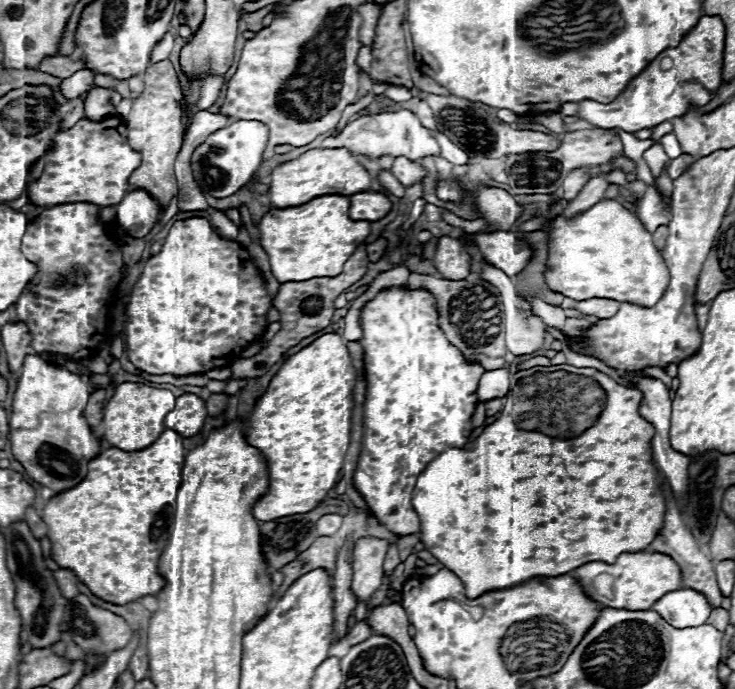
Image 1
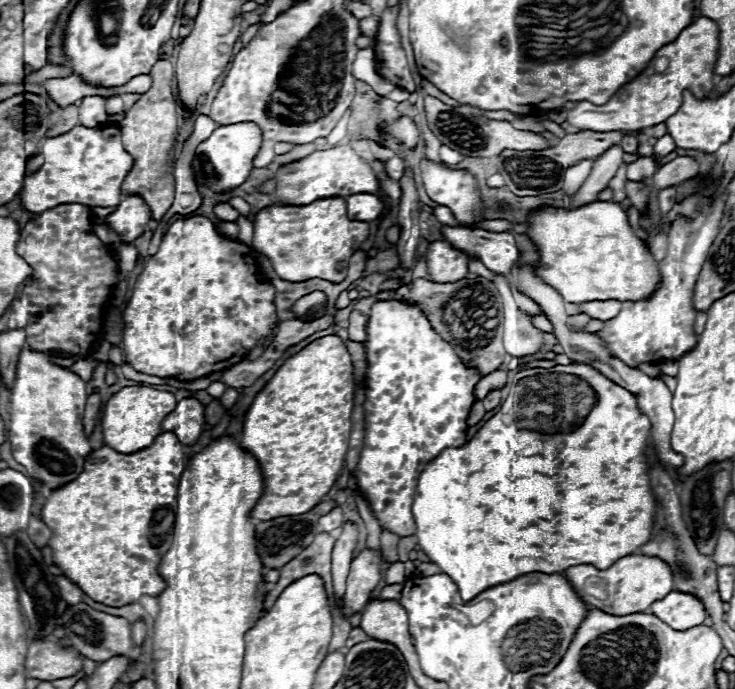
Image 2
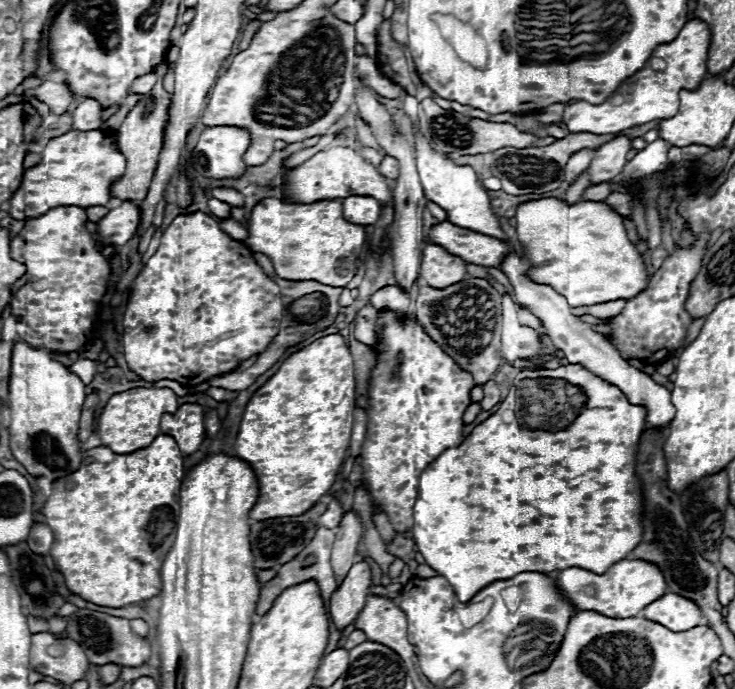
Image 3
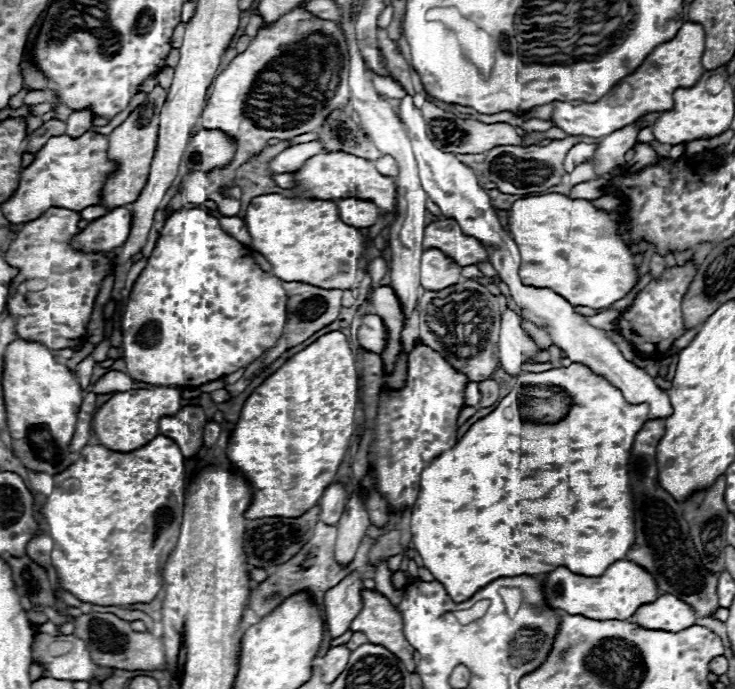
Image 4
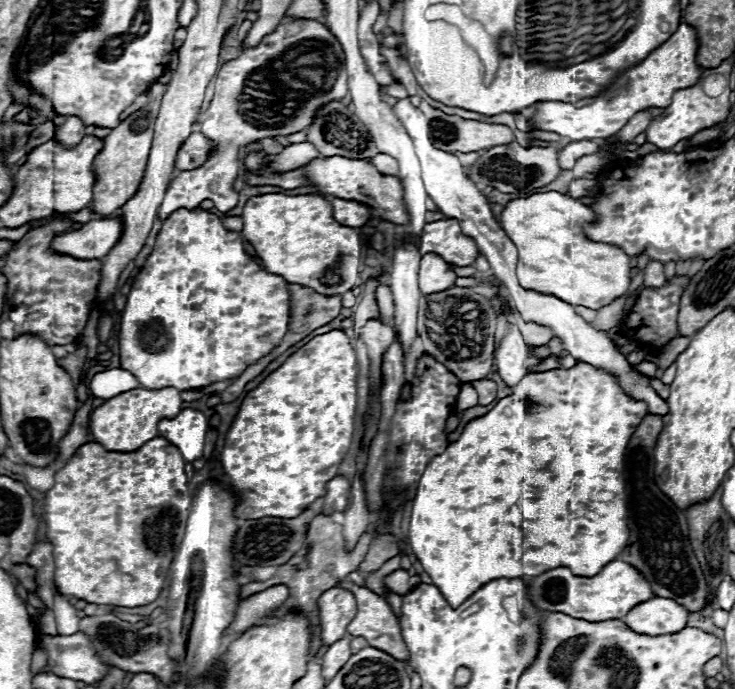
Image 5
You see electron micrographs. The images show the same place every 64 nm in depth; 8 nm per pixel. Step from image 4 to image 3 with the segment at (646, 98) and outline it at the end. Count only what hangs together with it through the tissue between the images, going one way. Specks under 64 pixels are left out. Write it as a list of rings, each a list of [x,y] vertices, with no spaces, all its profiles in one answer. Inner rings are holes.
[[[690,20],[684,24],[684,28],[678,32],[678,36],[668,42],[660,44],[652,56],[666,60],[666,70],[656,72],[650,66],[644,66],[640,72],[624,80],[618,90],[604,102],[604,104],[590,104],[590,102],[576,102],[572,106],[566,106],[562,122],[566,124],[568,132],[592,132],[592,134],[618,134],[622,130],[652,122],[652,120],[664,120],[676,114],[680,98],[680,90],[696,90],[700,88],[702,80],[708,74],[706,62],[708,62],[708,50],[710,50],[712,34],[704,20]]]

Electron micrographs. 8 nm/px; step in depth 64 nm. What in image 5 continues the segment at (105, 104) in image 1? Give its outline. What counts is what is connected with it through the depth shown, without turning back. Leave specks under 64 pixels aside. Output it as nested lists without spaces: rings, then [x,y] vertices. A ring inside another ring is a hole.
[[[68,116],[66,122],[58,128],[56,132],[56,138],[66,146],[66,148],[72,148],[72,144],[78,144],[84,136],[84,122],[78,118],[78,116]]]

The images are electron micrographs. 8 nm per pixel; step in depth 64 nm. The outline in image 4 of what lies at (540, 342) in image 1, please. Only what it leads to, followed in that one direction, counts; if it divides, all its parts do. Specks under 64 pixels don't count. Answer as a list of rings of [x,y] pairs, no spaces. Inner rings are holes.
[[[506,308],[502,314],[502,330],[500,330],[500,366],[508,374],[520,374],[520,364],[534,360],[540,352],[538,344],[526,334],[520,326],[520,320],[514,310]]]

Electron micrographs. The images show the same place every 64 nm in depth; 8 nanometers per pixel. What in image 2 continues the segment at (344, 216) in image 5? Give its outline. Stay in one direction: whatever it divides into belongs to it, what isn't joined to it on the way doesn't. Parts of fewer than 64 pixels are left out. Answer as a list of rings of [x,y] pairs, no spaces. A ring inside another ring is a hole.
[[[352,194],[346,198],[346,204],[348,204],[348,218],[364,222],[376,220],[386,208],[386,202],[376,194]]]

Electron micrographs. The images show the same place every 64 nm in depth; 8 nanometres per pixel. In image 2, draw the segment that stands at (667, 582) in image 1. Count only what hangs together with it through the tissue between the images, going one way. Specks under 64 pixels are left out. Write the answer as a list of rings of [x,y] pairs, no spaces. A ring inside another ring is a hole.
[[[630,554],[624,556],[620,560],[616,560],[616,564],[612,564],[606,570],[598,570],[592,564],[580,564],[576,568],[568,568],[568,572],[564,572],[564,576],[568,578],[568,582],[574,586],[574,590],[578,592],[578,596],[586,602],[596,606],[598,610],[604,610],[608,614],[634,614],[634,612],[646,612],[650,608],[652,602],[664,598],[668,592],[674,590],[674,574],[670,570],[670,566],[656,556],[644,556],[644,554]],[[588,578],[600,578],[606,584],[606,598],[594,598],[586,594],[586,580]]]

